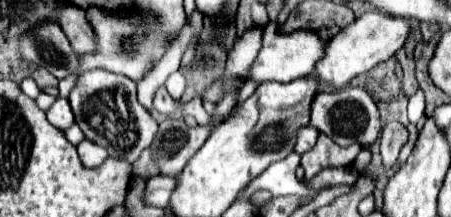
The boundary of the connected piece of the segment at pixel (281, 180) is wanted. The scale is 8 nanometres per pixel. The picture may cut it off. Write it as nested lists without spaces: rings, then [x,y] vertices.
[[[296,152],[288,154],[284,160],[272,164],[268,170],[262,172],[258,180],[252,180],[244,192],[244,198],[250,198],[252,192],[256,190],[270,190],[272,196],[284,196],[284,194],[300,194],[306,200],[312,200],[318,192],[310,192],[306,186],[302,186],[296,178],[296,168],[298,168],[300,156]]]

